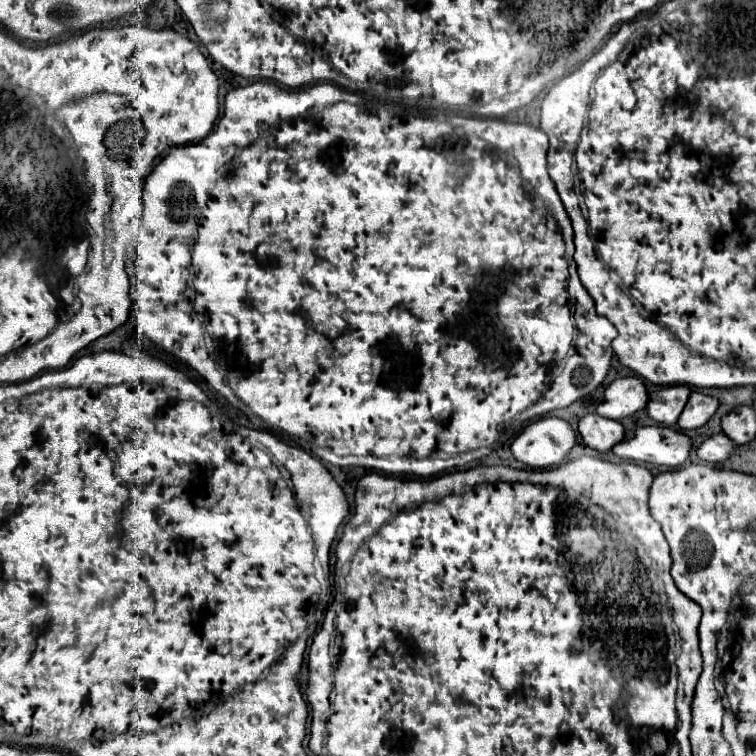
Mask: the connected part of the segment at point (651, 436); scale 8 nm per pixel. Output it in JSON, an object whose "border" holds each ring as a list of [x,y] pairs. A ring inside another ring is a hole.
{"border":[[[643,426],[635,430],[635,436],[631,440],[623,440],[611,450],[623,460],[679,468],[689,458],[691,440],[679,430],[665,426]]]}

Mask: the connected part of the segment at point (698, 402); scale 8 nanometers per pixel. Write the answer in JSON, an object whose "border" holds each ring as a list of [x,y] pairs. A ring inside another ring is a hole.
{"border":[[[691,392],[687,404],[685,404],[685,410],[681,412],[679,420],[677,420],[677,426],[681,430],[693,430],[693,428],[699,428],[703,426],[717,410],[719,402],[711,396],[705,396],[701,392]]]}

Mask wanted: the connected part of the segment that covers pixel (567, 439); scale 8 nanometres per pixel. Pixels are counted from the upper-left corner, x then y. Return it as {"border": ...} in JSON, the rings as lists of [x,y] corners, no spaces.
{"border":[[[545,416],[529,424],[511,444],[511,454],[517,462],[529,468],[557,466],[575,446],[575,432],[571,426],[553,416]]]}

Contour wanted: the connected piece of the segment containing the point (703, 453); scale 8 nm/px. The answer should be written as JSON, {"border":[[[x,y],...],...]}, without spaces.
{"border":[[[715,434],[715,436],[709,436],[703,444],[699,444],[697,456],[703,462],[717,464],[717,462],[727,460],[729,454],[733,452],[733,448],[735,448],[735,444],[725,434]]]}

